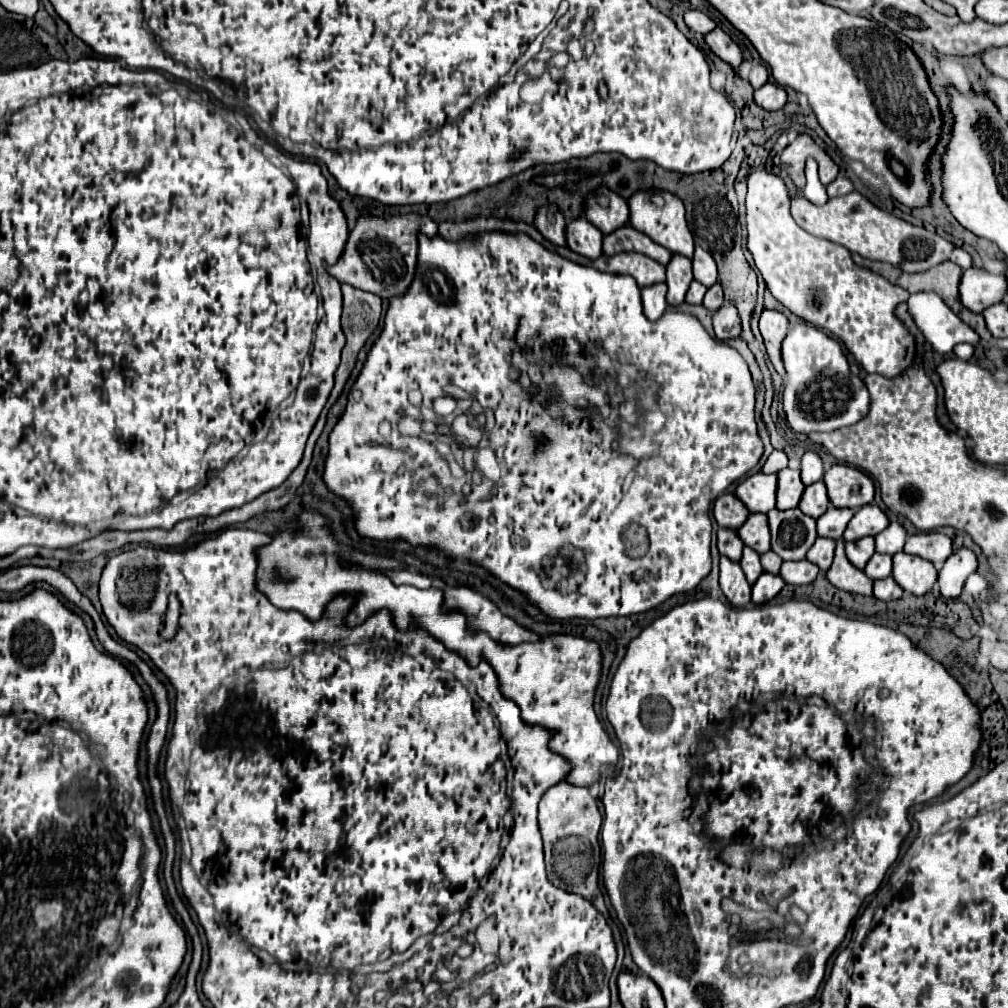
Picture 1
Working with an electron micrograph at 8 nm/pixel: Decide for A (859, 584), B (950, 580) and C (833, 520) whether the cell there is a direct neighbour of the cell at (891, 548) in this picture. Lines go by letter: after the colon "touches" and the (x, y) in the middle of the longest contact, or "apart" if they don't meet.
A: apart
B: apart
C: apart

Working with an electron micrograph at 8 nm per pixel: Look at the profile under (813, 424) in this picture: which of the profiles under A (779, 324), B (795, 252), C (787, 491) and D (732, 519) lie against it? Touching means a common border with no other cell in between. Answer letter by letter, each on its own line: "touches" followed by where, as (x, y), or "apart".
A: touches (780, 352)
B: touches (831, 335)
C: apart
D: apart

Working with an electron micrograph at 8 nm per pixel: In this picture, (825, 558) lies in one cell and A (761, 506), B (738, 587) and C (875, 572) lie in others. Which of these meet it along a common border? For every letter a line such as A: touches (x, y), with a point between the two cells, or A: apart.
A: apart
B: apart
C: apart

